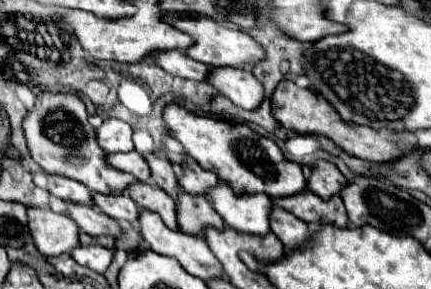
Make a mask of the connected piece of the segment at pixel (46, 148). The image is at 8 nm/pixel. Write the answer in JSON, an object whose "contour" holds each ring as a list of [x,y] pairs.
{"contour":[[[40,91],[36,109],[24,119],[24,133],[32,159],[50,175],[62,175],[84,183],[94,193],[122,195],[134,183],[134,175],[122,173],[106,163],[104,151],[98,147],[96,131],[88,123],[88,113],[80,97]]]}

